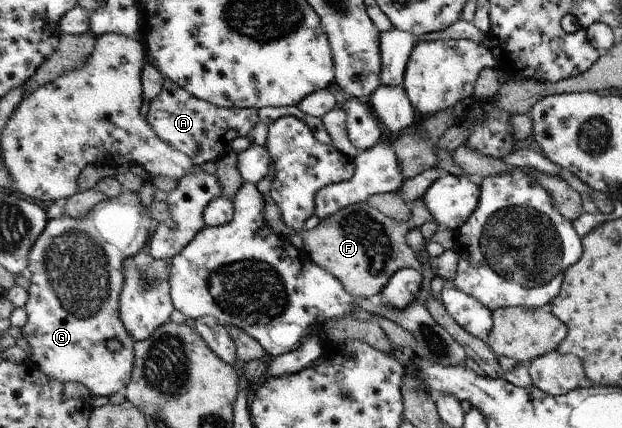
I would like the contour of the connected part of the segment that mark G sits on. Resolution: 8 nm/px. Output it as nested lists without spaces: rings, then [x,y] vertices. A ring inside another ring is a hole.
[[[123,192],[117,198],[106,198],[104,201],[97,203],[95,209],[86,216],[85,219],[74,219],[65,214],[61,218],[50,220],[46,224],[46,229],[42,232],[42,236],[35,241],[33,248],[30,250],[29,271],[30,283],[28,289],[28,299],[24,309],[28,314],[28,321],[23,326],[23,336],[29,343],[30,350],[28,352],[29,360],[33,361],[39,370],[45,372],[51,378],[57,379],[59,382],[69,382],[73,380],[83,384],[89,390],[92,397],[96,396],[111,396],[119,390],[123,390],[130,384],[130,378],[134,372],[134,338],[129,334],[126,327],[123,326],[122,320],[119,317],[118,305],[121,303],[121,292],[125,284],[126,260],[129,257],[134,257],[142,250],[149,236],[149,228],[151,228],[151,218],[149,210],[140,203],[140,197],[137,193]],[[107,340],[119,340],[121,342],[121,350],[115,352],[107,348]]]

